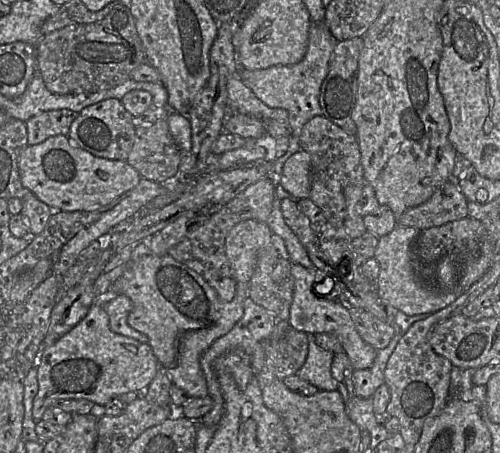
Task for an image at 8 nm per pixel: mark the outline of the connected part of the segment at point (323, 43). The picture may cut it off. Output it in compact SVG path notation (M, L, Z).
M311 22L307 50L299 62L259 70L241 69L237 74L243 84L264 104L271 108L282 108L288 113L292 134L290 136L291 141L285 155L272 163L271 181L273 181L274 185L279 184L279 176L282 173L285 161L301 149L298 143L298 137L303 126L313 117L322 114L319 105L320 87L328 72L329 63L337 41L323 22Z

